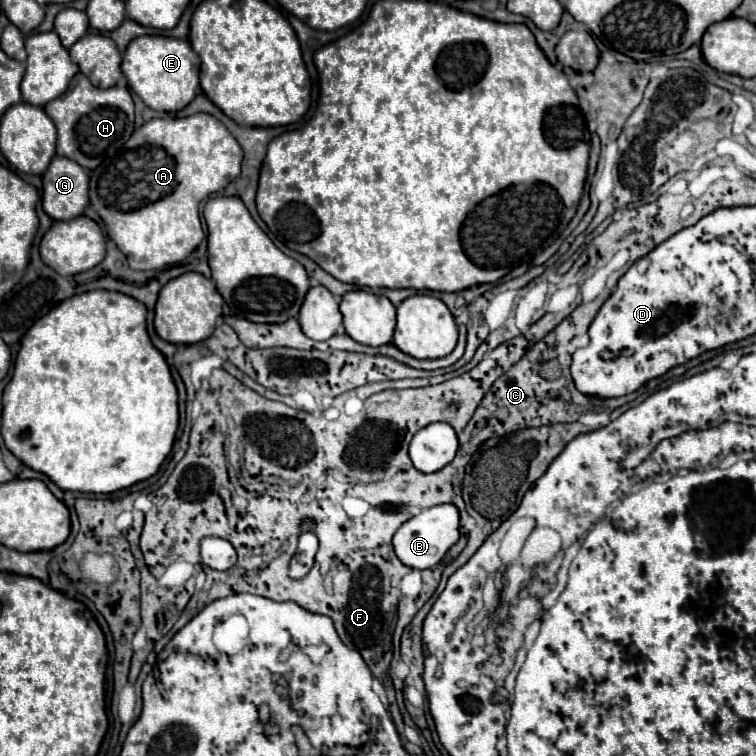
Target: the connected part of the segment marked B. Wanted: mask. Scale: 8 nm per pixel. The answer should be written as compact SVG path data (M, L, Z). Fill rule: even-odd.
M436 505L430 509L424 509L422 513L418 513L416 517L408 519L396 533L392 539L396 557L418 571L430 569L434 565L440 563L440 559L446 555L446 551L458 541L460 531L458 531L458 509L454 505Z

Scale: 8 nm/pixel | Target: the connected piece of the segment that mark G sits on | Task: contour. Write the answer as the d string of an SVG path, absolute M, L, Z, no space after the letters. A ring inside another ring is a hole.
M54 157L42 181L42 207L52 219L68 221L84 213L89 204L89 176L76 161Z

